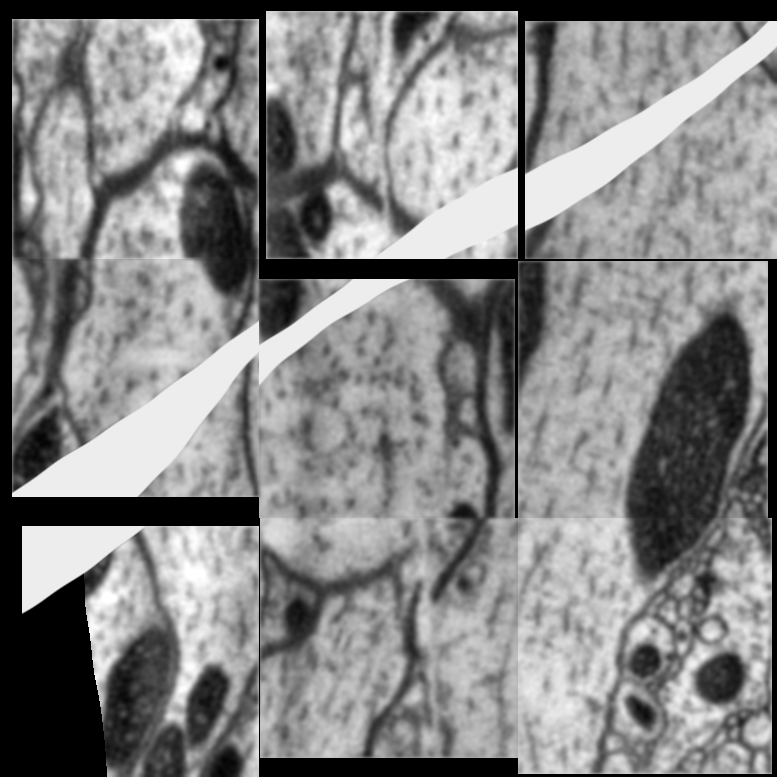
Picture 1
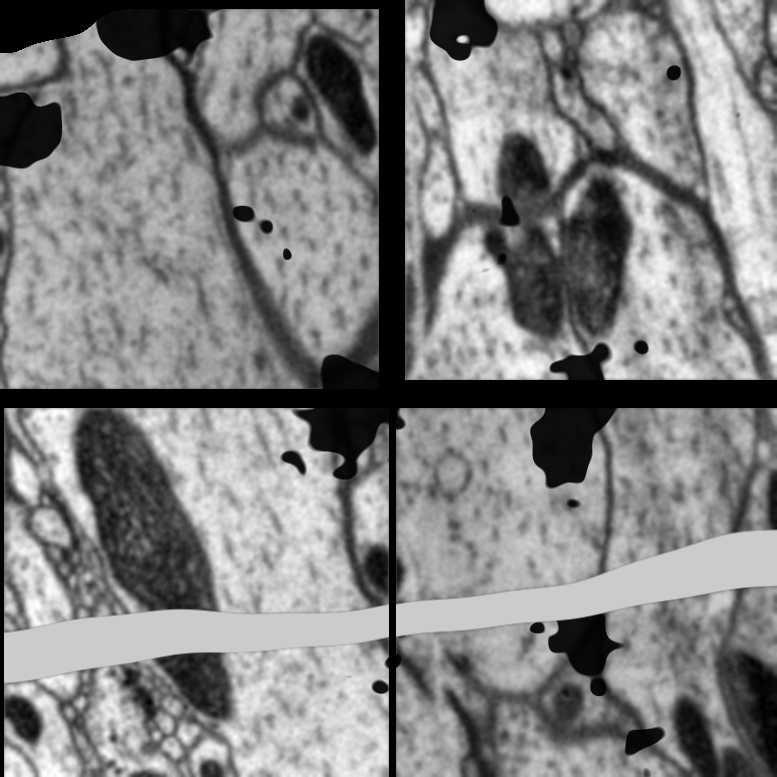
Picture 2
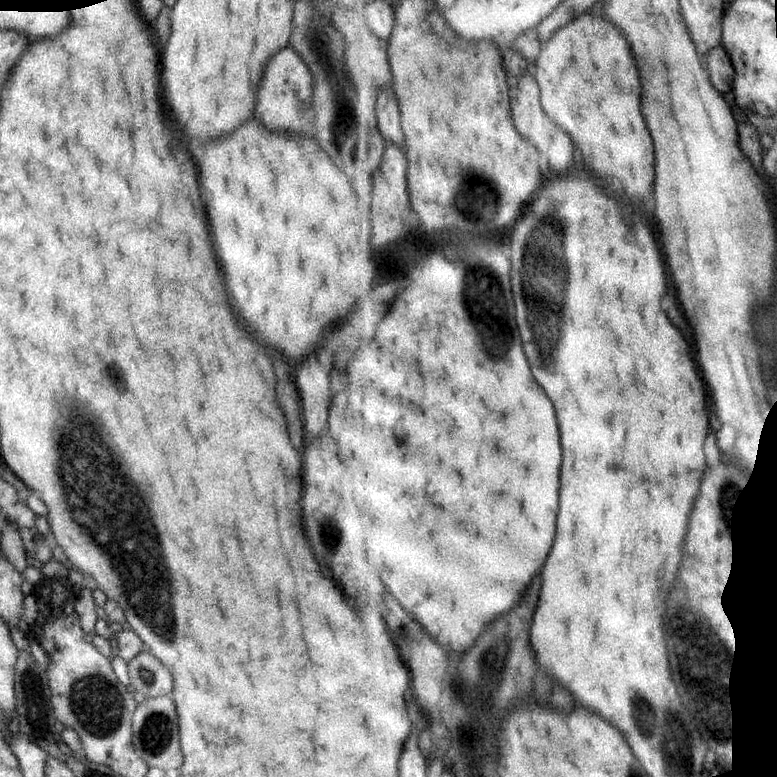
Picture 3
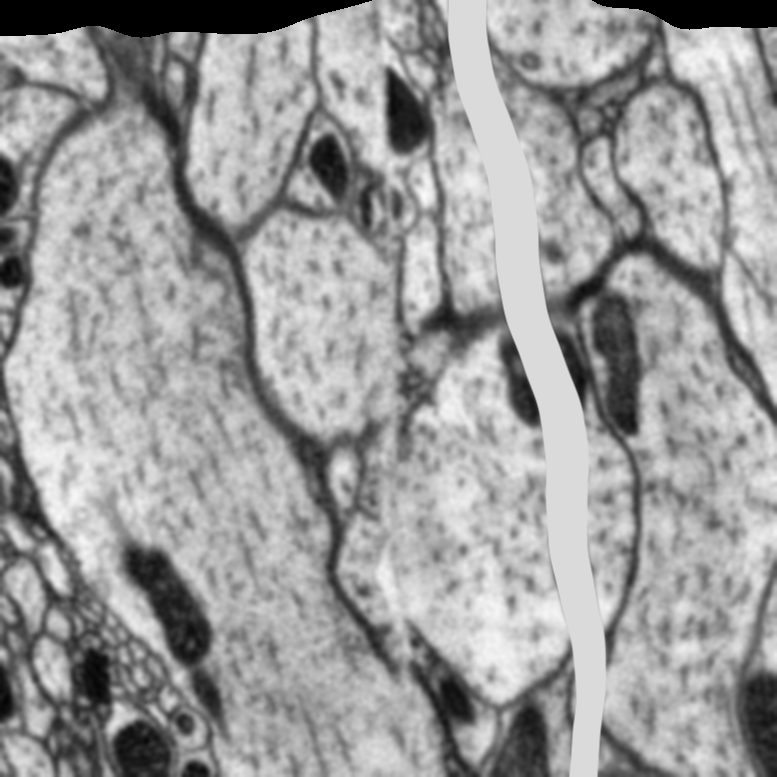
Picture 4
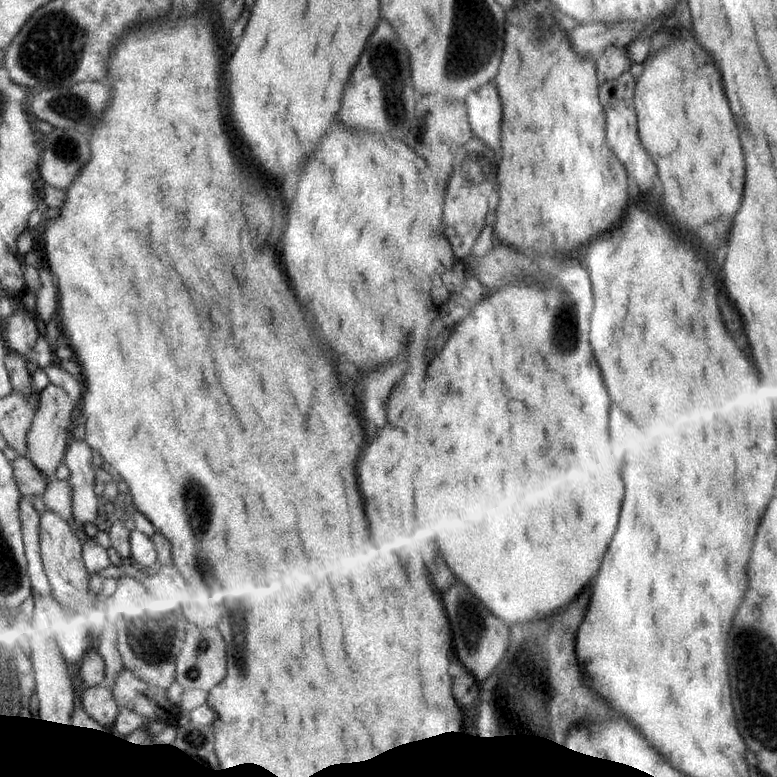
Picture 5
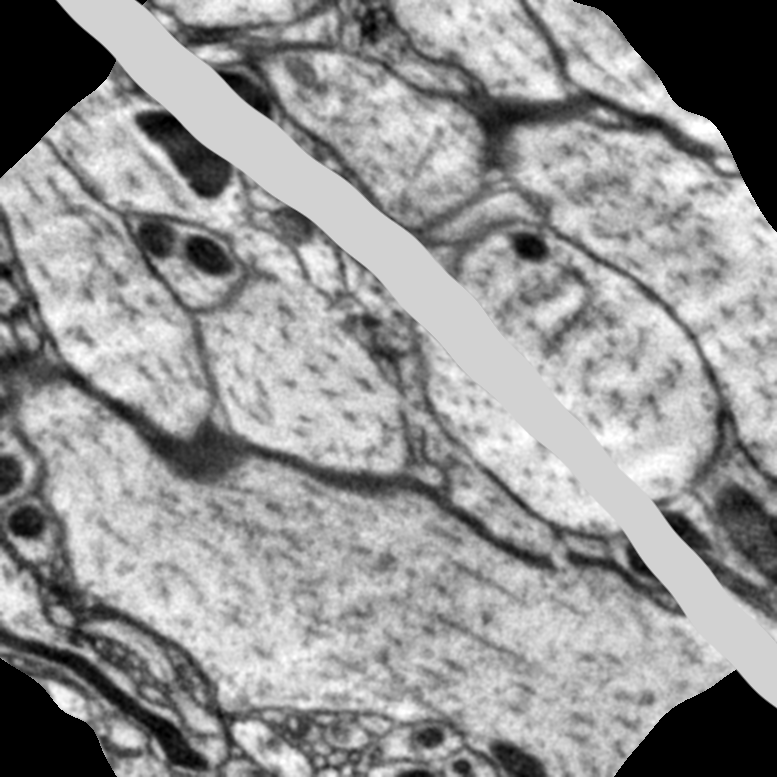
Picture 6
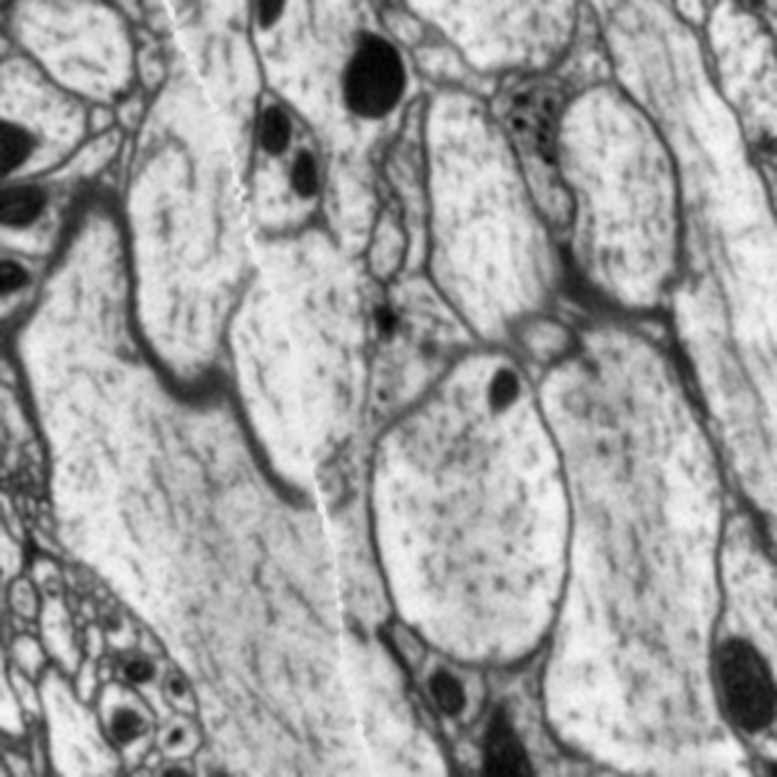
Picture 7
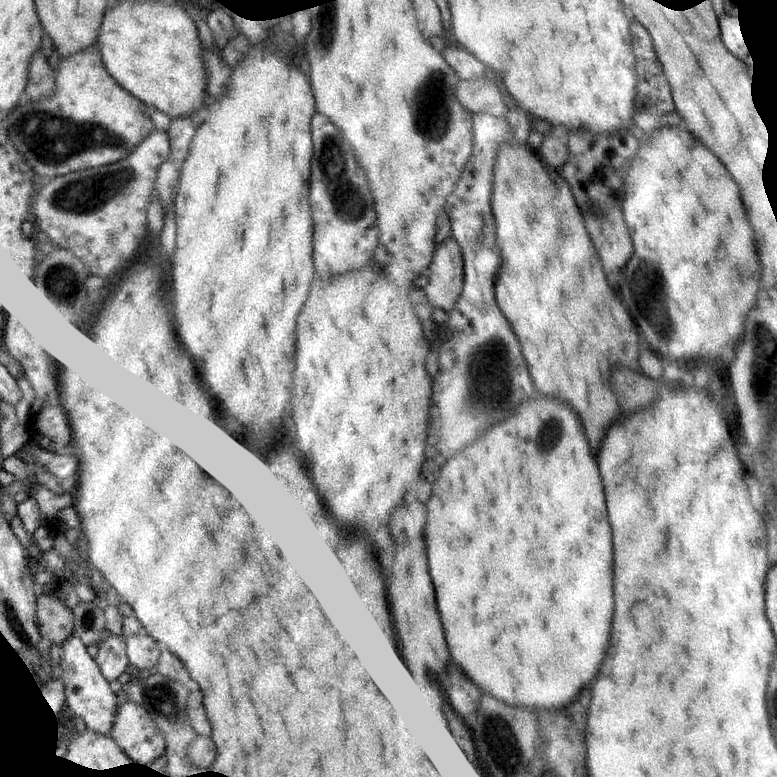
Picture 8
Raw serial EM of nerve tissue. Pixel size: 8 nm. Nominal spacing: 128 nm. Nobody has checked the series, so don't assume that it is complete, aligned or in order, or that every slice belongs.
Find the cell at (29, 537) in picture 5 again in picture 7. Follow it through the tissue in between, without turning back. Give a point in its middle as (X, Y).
(28, 653)

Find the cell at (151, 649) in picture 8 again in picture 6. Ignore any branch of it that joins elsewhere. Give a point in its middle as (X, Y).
(350, 737)

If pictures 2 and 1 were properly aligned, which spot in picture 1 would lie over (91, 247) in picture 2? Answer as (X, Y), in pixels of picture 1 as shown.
(704, 216)

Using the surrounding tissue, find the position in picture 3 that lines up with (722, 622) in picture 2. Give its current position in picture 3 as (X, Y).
(658, 554)

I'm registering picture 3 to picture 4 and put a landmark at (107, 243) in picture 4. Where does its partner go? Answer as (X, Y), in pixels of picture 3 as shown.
(78, 193)

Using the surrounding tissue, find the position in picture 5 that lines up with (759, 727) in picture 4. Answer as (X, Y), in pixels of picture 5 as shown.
(735, 661)

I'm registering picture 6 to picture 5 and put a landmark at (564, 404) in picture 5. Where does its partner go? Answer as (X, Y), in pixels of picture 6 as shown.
(563, 280)

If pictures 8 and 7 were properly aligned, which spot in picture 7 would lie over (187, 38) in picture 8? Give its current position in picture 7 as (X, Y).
(135, 42)

